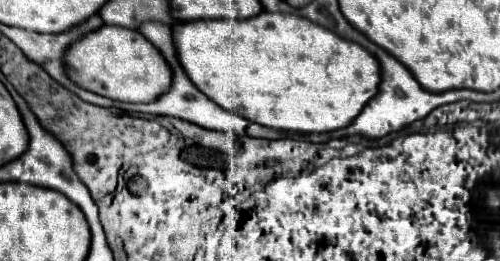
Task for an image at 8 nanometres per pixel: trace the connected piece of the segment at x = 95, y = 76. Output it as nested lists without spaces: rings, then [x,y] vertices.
[[[105,25],[75,41],[65,53],[65,71],[79,87],[127,103],[151,103],[169,89],[169,63],[161,51],[135,29]]]

